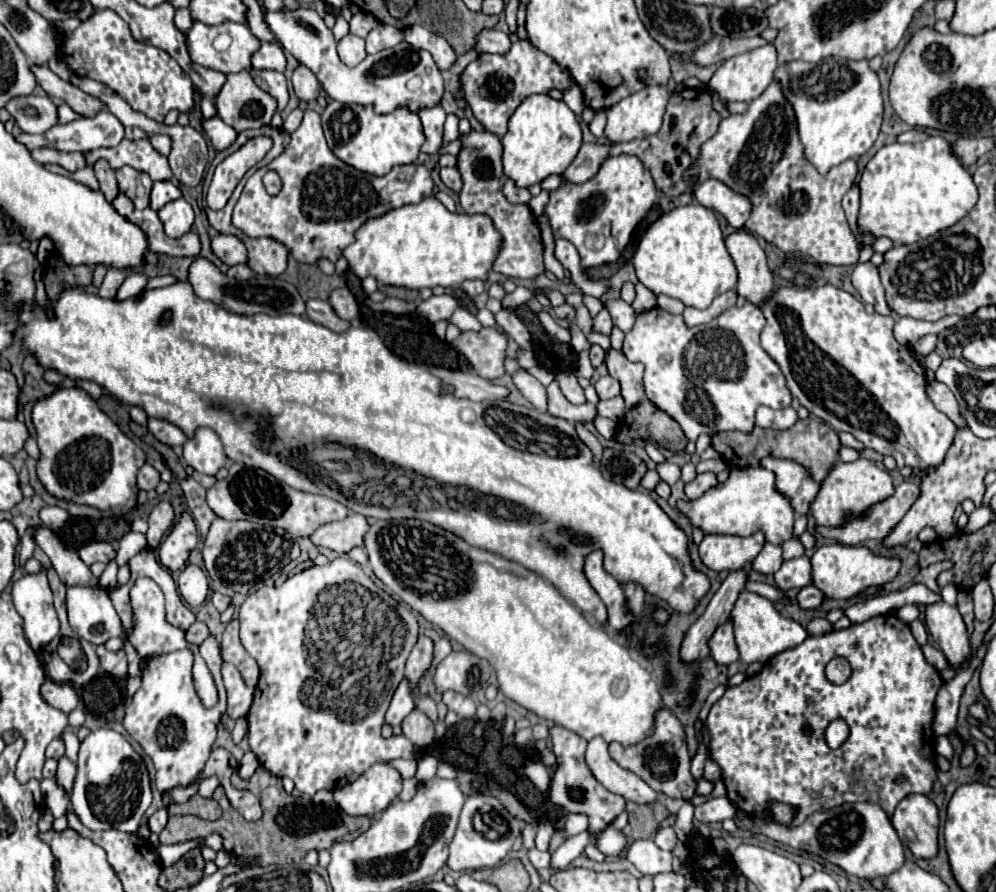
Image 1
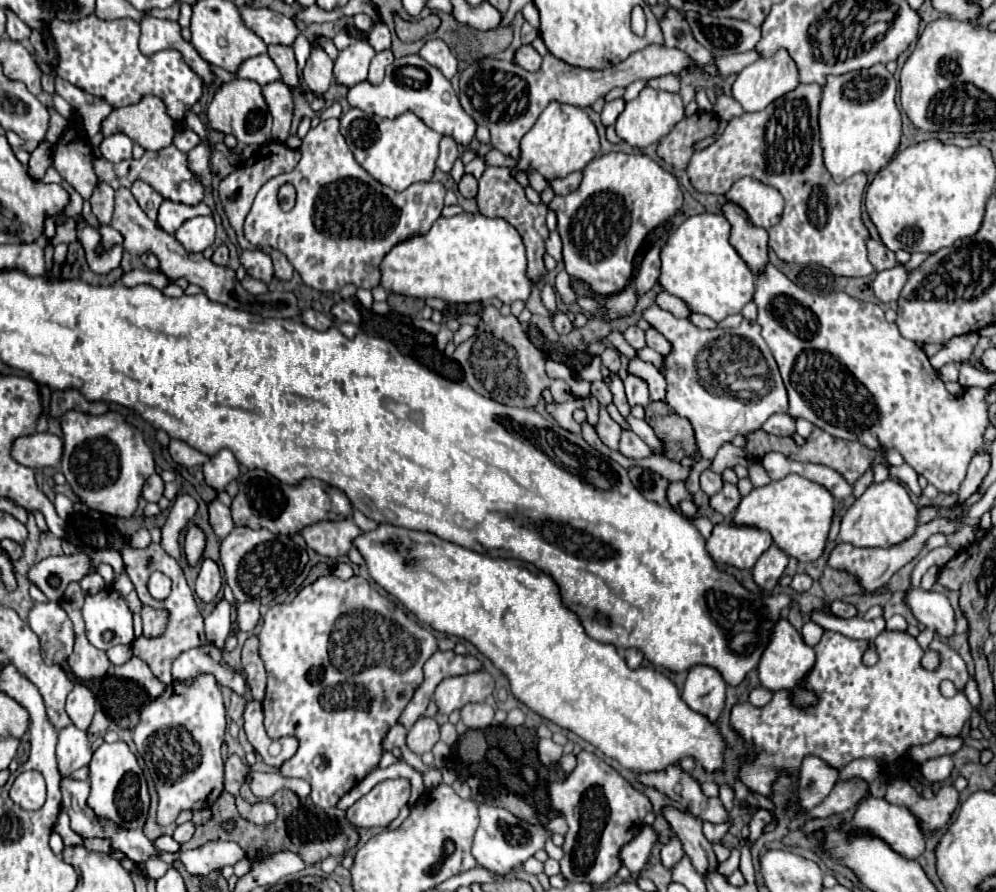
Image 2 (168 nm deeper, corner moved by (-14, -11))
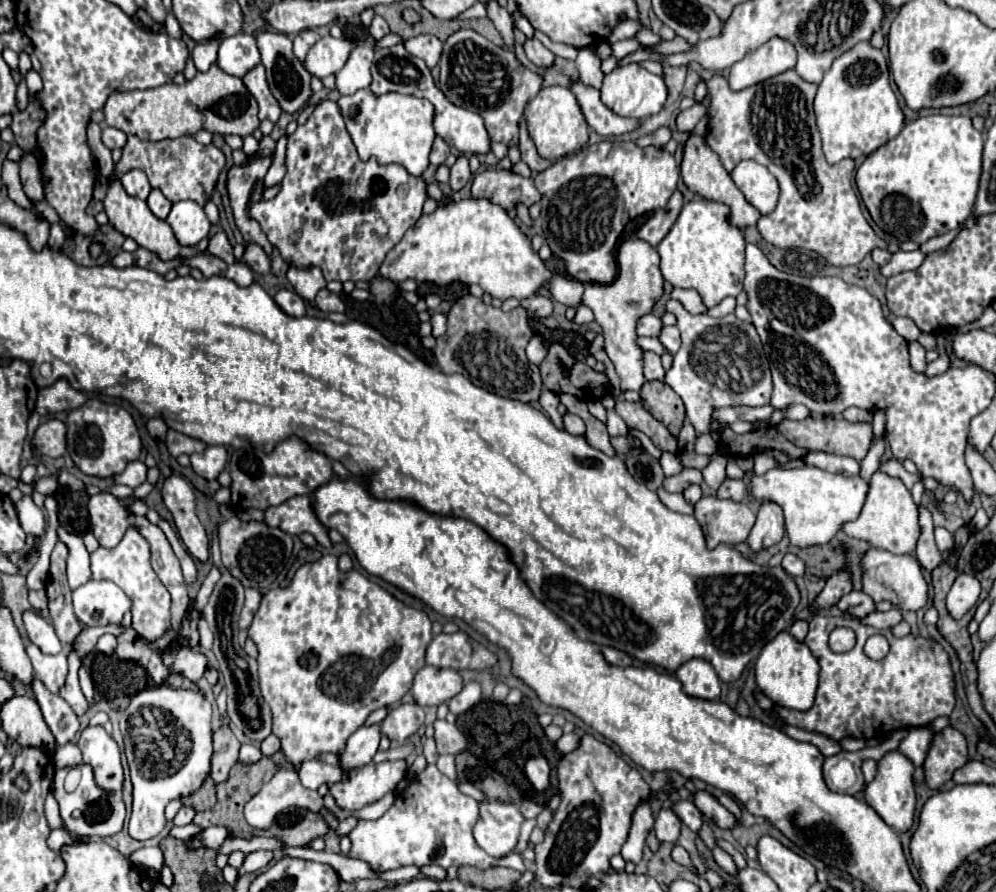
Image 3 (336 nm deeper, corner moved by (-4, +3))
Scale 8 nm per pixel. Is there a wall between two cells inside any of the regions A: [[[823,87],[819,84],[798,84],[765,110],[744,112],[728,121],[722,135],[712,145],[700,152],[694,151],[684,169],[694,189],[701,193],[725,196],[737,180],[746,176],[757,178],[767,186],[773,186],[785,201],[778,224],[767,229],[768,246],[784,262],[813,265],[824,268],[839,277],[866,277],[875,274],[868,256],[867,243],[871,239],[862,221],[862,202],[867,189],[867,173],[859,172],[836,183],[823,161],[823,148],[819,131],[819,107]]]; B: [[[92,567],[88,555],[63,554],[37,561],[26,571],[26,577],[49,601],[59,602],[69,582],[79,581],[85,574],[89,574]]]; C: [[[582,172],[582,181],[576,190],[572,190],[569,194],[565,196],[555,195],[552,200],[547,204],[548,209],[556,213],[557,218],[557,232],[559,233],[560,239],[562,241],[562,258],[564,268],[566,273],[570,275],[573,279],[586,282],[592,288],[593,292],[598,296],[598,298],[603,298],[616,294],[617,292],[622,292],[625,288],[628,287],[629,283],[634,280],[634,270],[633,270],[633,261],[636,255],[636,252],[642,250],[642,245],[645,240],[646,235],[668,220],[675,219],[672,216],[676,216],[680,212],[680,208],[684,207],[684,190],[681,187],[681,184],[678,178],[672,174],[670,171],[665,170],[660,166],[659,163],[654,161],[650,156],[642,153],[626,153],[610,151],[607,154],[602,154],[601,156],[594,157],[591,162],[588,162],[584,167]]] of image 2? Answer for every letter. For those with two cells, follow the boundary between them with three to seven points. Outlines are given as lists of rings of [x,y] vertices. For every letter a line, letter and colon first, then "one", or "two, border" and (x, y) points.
A: one
B: one
C: one

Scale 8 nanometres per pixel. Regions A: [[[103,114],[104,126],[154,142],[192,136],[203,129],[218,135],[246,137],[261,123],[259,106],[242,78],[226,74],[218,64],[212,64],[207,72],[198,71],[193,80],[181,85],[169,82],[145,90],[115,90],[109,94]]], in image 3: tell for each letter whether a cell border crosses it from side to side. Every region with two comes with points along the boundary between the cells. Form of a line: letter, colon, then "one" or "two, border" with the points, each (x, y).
A: one

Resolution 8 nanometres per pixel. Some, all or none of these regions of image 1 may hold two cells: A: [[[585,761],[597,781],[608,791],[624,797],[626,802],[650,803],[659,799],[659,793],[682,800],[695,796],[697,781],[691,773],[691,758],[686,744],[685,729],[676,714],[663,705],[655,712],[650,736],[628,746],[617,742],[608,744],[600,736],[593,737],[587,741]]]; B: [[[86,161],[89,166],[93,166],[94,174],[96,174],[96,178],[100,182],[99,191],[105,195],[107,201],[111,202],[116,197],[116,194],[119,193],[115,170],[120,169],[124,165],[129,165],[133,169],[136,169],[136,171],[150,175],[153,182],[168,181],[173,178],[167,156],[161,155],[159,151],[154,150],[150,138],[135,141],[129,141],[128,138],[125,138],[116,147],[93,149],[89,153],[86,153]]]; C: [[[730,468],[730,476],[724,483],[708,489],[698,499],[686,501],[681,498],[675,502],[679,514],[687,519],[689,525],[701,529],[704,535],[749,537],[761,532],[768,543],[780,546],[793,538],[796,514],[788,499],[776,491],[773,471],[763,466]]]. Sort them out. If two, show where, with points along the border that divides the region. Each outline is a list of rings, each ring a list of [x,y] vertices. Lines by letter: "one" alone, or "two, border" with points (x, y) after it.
A: two, border (609, 744), (607, 746), (608, 753), (625, 769), (637, 774), (657, 794)
B: two, border (92, 165), (99, 159), (104, 159), (115, 169)
C: one

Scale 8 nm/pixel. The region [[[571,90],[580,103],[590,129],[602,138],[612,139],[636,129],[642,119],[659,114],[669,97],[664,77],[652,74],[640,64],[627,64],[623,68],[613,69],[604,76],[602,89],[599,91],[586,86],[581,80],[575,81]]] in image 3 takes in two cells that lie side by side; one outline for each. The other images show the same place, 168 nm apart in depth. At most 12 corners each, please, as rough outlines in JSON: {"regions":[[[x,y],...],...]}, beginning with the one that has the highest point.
{"regions":[[[640,64],[604,76],[599,92],[617,116],[659,114],[669,97],[664,77]],[[579,80],[571,90],[588,126],[602,138],[638,127],[639,120],[617,116],[596,88]]]}

